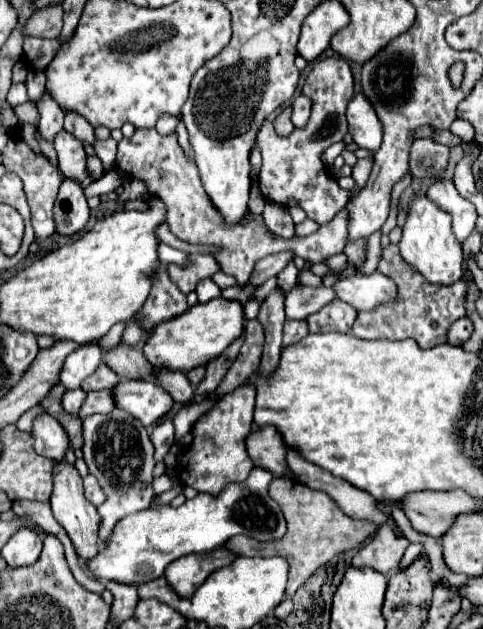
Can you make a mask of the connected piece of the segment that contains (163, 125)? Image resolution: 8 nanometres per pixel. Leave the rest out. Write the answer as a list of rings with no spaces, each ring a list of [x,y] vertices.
[[[159,115],[157,125],[155,125],[155,129],[157,129],[161,135],[175,133],[175,127],[177,127],[177,117],[171,117],[171,115],[167,115],[167,117],[161,117],[161,115]]]

